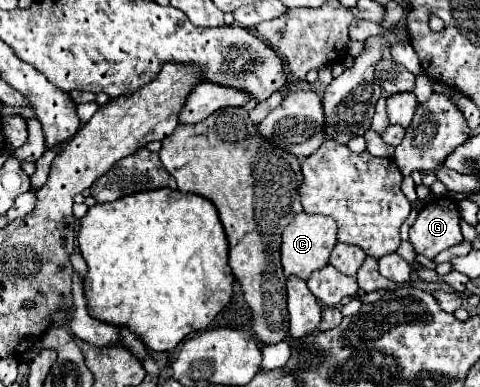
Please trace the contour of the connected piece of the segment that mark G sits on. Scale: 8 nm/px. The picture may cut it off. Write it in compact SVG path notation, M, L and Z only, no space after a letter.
M439 197L429 201L411 225L409 241L413 249L427 259L435 259L443 249L461 243L463 235L459 229L459 209L453 199Z

